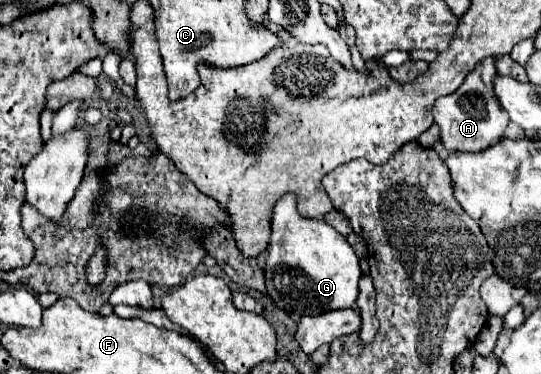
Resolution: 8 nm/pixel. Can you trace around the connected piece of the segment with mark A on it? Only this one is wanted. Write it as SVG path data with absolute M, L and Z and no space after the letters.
M487 57L479 61L479 65L475 65L475 69L465 77L457 91L435 101L435 123L441 127L441 143L449 151L483 151L503 139L505 129L509 125L509 117L499 105L499 99L495 97L495 77L495 57Z

